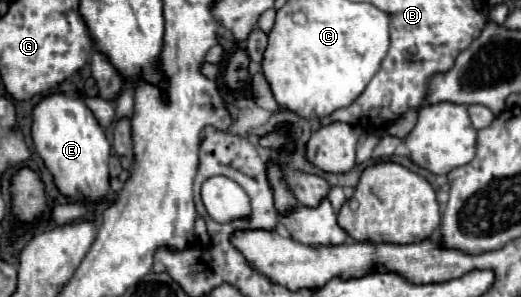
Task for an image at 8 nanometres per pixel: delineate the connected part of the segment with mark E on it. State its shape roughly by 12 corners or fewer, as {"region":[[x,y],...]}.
{"region":[[74,95],[32,109],[36,153],[66,197],[108,191],[110,143]]}

